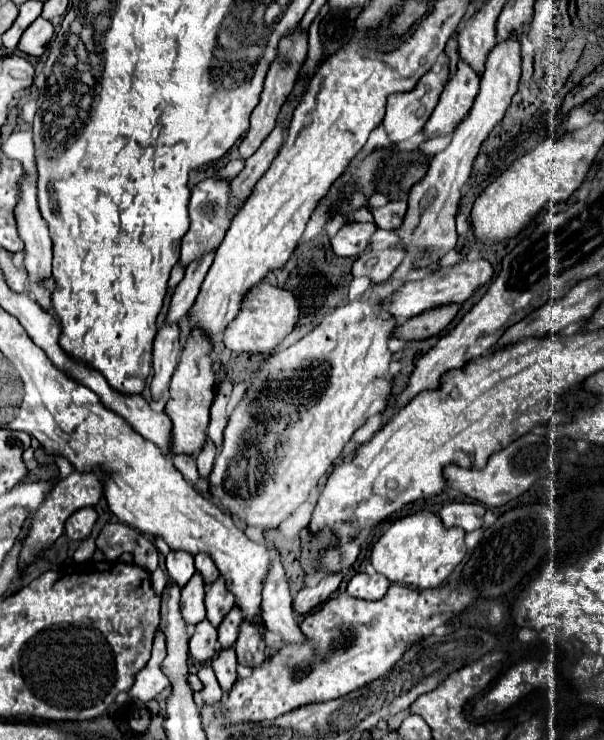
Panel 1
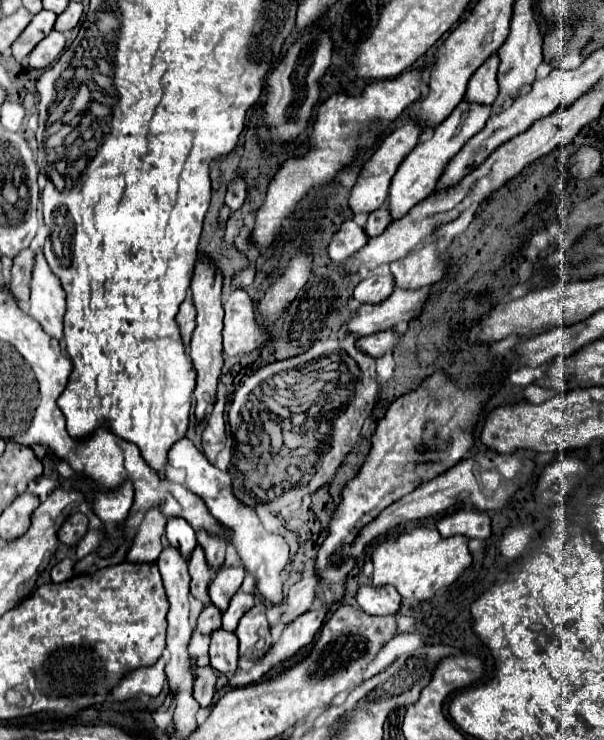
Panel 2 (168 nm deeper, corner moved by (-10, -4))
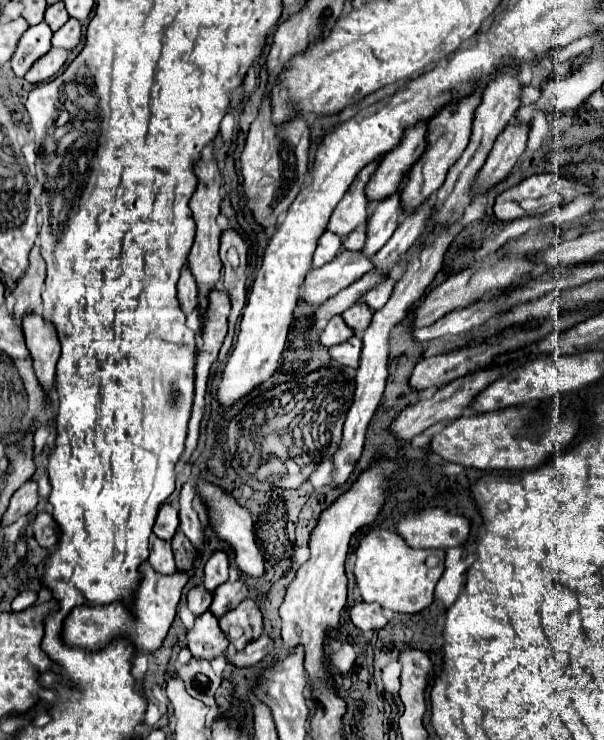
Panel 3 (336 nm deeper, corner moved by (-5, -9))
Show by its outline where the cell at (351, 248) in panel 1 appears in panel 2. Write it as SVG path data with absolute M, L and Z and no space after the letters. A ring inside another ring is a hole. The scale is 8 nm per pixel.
M346 220L334 234L334 238L328 246L328 256L332 262L342 264L346 258L356 254L366 242L368 242L368 236L364 234L364 230L356 222Z

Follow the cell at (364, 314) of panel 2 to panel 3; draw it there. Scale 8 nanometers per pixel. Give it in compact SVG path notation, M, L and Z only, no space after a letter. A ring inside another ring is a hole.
M335 315L327 327L323 329L321 333L321 343L325 347L333 347L333 345L339 345L339 343L345 343L347 339L351 339L355 335L355 331L351 331L351 327L343 321L341 315Z

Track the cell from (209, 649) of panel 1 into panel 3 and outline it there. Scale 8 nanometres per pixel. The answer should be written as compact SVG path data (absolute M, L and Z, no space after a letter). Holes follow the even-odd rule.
M193 587L193 589L189 591L189 595L187 595L187 607L191 609L191 613L193 613L195 617L199 617L199 615L203 615L205 611L209 611L211 601L213 601L213 597L211 597L209 591L205 591L203 587Z

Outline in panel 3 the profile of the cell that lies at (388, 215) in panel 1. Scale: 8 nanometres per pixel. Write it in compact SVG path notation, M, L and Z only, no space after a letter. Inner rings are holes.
M359 227L359 229L355 229L351 235L347 235L343 239L343 247L351 249L351 251L359 251L359 249L363 249L365 241L367 241L367 229Z

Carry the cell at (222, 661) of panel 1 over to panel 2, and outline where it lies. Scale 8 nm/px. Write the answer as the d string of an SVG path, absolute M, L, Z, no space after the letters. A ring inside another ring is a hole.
M218 628L210 634L210 666L222 674L234 674L238 670L238 638Z

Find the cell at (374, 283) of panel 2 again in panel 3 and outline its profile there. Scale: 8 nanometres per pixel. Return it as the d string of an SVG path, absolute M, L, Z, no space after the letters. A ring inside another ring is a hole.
M355 303L355 305L351 305L351 307L343 313L343 319L345 319L345 323L347 323L349 327L355 329L357 335L361 335L361 333L369 327L369 323L371 323L371 319L373 319L373 311L371 311L371 307L367 307L365 303Z

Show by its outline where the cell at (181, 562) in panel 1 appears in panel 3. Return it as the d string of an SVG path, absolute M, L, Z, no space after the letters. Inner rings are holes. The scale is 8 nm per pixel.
M165 503L157 515L157 521L155 521L155 527L153 527L153 533L163 539L163 541L171 541L173 535L177 533L179 529L179 515L177 511L173 509L171 503Z

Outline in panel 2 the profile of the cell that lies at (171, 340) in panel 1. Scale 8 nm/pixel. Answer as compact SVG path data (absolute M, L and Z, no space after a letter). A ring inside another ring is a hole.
M188 294L184 298L184 302L182 302L182 306L180 306L178 326L180 326L180 332L182 332L182 340L188 346L190 344L190 336L192 336L194 326L196 326L196 308L194 308L194 302L192 302L192 294Z

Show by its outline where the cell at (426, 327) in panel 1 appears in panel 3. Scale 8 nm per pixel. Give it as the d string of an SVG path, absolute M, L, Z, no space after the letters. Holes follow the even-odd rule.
M355 335L355 337L351 337L347 343L331 347L329 353L331 353L331 357L333 357L339 365L345 365L345 367L359 367L361 349L363 349L363 343L361 343L361 339Z

